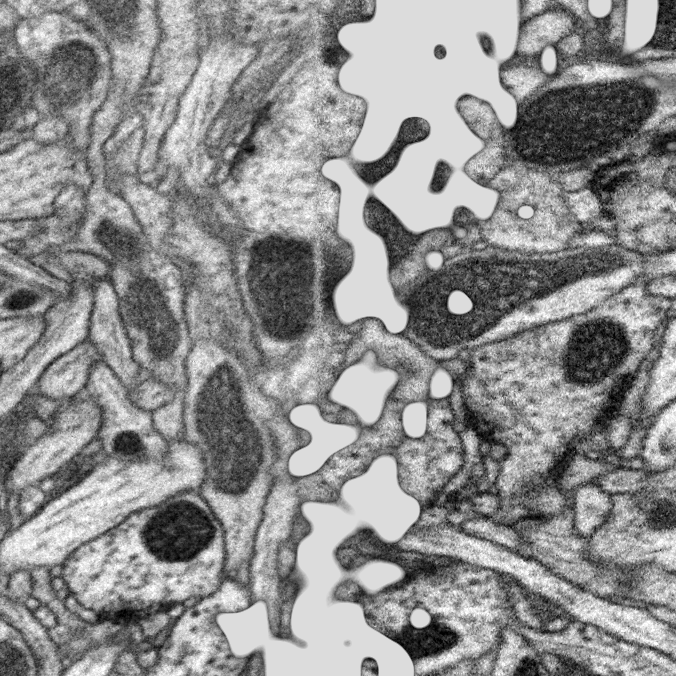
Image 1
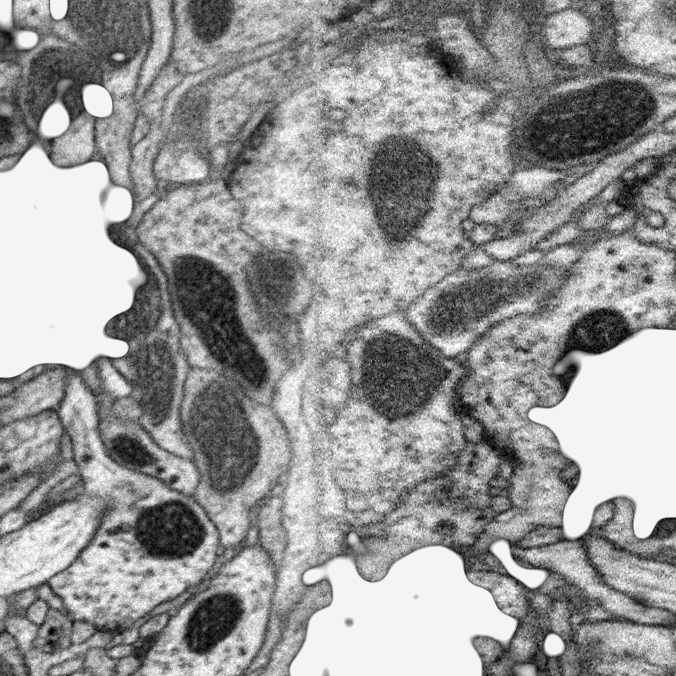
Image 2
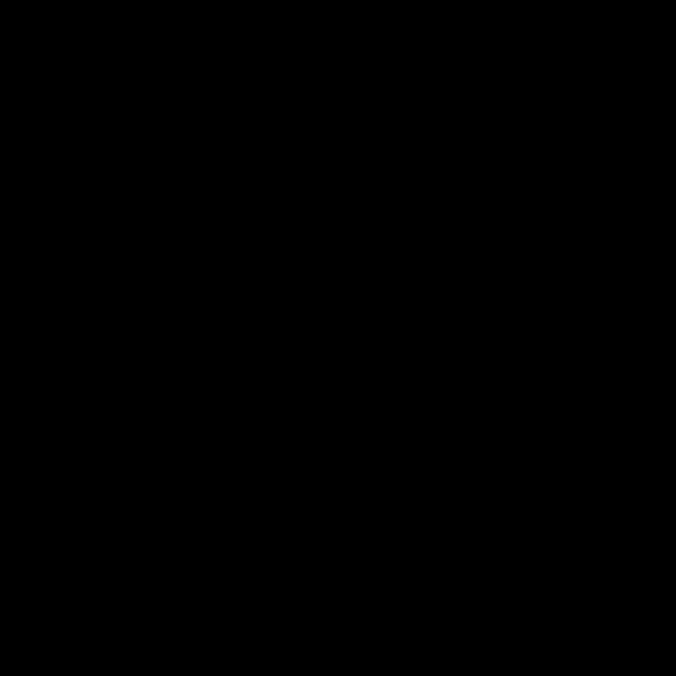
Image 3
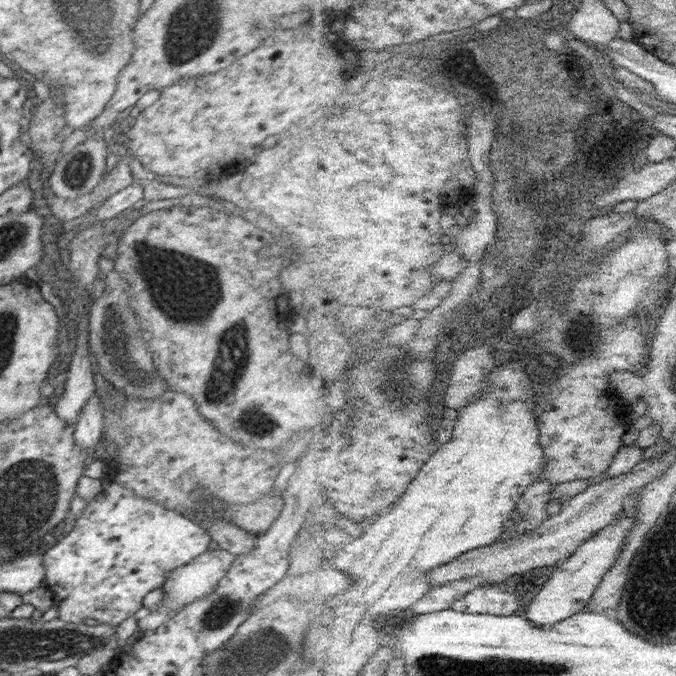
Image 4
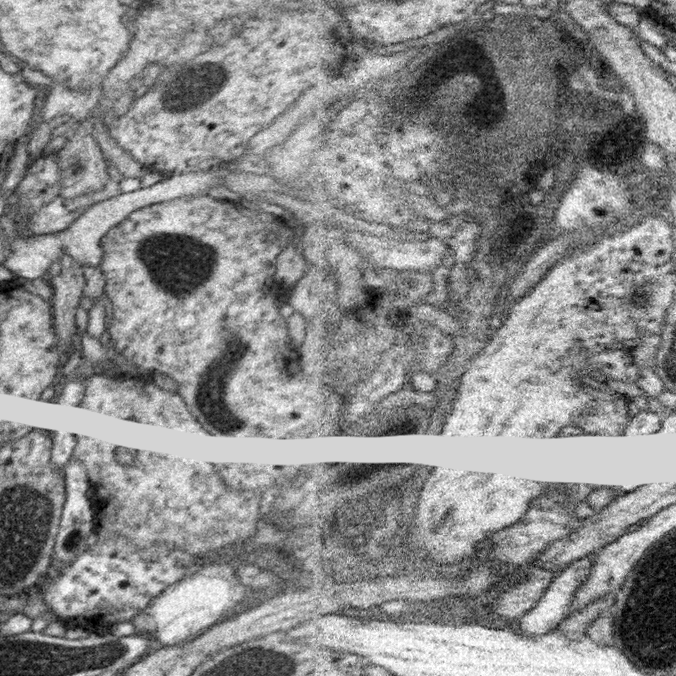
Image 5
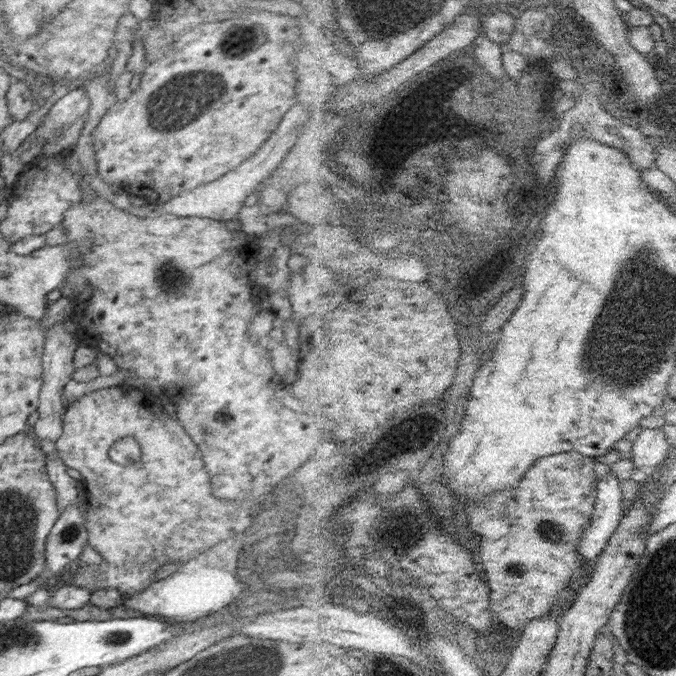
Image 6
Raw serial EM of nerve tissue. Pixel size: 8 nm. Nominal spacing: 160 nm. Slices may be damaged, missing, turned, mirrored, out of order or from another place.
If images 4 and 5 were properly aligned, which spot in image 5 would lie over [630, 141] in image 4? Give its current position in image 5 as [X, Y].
[631, 126]

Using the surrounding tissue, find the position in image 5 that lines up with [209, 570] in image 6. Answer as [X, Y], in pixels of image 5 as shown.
[207, 586]

